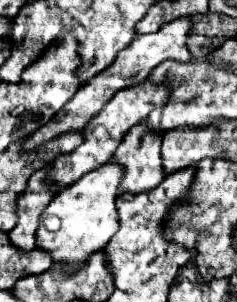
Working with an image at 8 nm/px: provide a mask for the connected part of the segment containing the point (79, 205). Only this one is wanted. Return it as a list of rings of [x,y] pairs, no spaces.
[[[109,162],[103,168],[97,168],[85,174],[73,188],[65,188],[65,192],[57,192],[51,204],[45,210],[45,216],[57,216],[61,220],[61,228],[57,232],[47,232],[47,226],[41,224],[35,232],[35,246],[47,254],[51,254],[53,264],[61,266],[67,272],[81,270],[91,254],[101,252],[105,244],[117,232],[117,184],[121,182],[123,172],[119,166]]]

